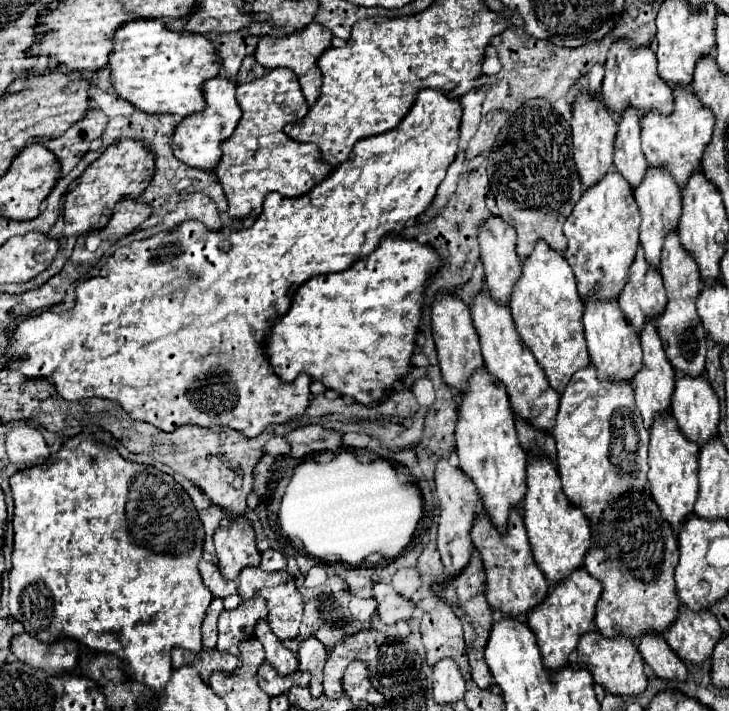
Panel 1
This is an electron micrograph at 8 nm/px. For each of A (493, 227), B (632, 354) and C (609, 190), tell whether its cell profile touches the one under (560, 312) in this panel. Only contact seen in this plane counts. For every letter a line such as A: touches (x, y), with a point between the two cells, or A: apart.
A: touches (516, 282)
B: touches (584, 334)
C: touches (574, 277)

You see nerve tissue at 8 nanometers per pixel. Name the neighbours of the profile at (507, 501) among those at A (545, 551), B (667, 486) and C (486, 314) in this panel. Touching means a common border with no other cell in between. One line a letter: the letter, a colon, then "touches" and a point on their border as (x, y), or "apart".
A: touches (526, 481)
B: apart
C: touches (504, 387)

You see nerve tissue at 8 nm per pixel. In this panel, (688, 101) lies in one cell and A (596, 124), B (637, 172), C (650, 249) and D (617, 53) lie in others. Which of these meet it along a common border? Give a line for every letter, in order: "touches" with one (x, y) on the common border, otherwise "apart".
A: apart
B: touches (641, 143)
C: touches (668, 173)
D: touches (661, 113)

